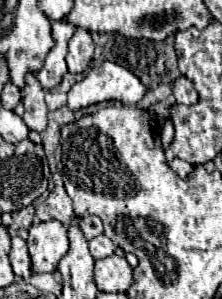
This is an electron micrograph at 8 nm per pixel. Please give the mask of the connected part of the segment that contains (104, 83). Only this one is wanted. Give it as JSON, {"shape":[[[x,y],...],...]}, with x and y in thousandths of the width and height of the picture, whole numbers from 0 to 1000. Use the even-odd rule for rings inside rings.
{"shape":[[[464,207],[455,221],[419,221],[365,274],[320,288],[302,314],[302,361],[365,368],[482,334],[536,334],[608,355],[644,328],[653,301],[662,294],[599,241],[518,207]]]}

